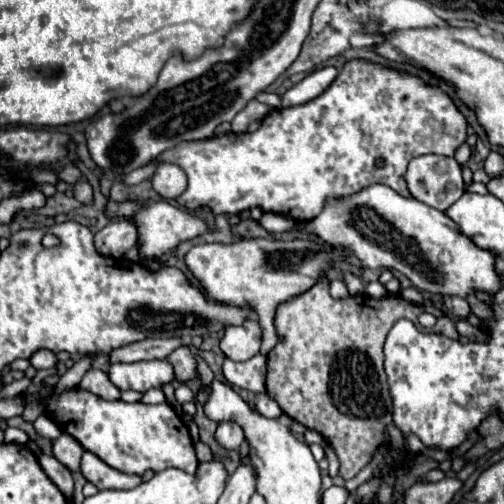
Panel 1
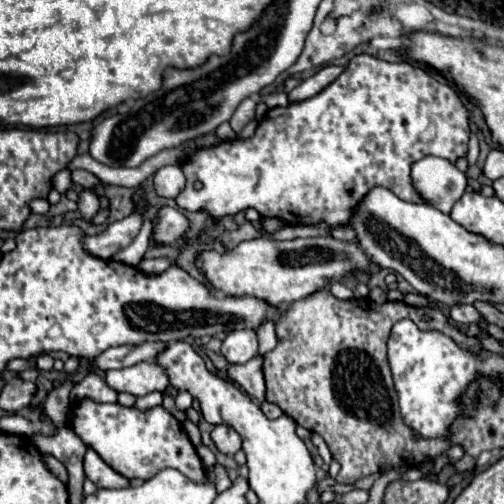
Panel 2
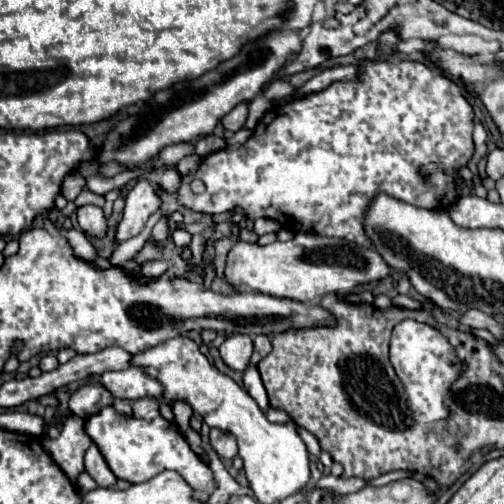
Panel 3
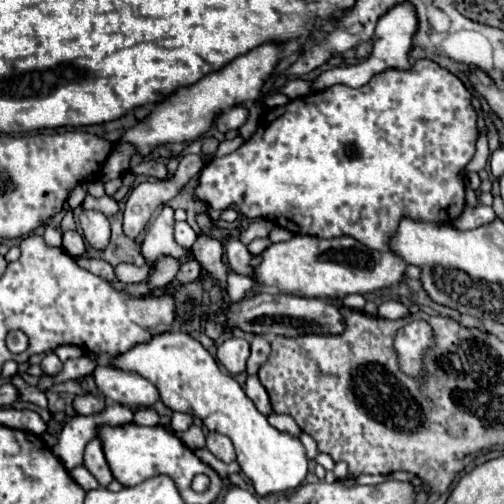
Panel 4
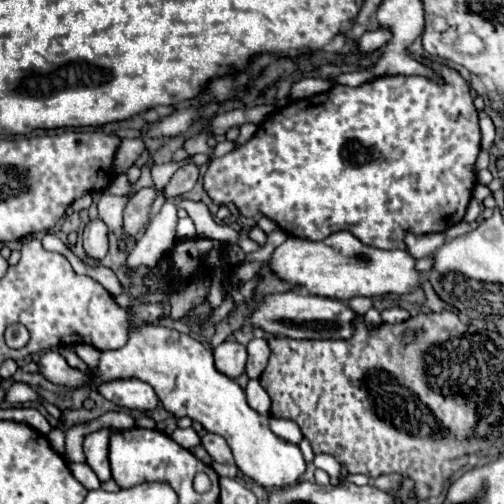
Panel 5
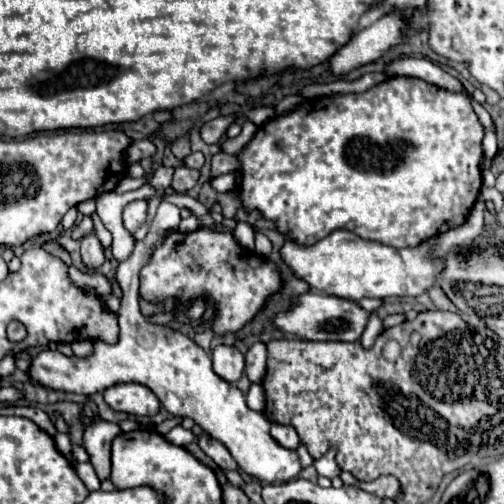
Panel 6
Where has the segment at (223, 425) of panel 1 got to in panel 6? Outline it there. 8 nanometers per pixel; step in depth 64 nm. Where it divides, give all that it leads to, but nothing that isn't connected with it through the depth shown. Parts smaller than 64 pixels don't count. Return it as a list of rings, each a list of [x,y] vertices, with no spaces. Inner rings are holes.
[[[202,434],[202,436],[198,438],[198,444],[200,444],[200,448],[202,448],[222,470],[236,470],[236,468],[238,468],[238,464],[234,462],[232,454],[228,452],[228,448],[226,448],[222,442],[214,440],[214,438],[208,436],[208,434]]]

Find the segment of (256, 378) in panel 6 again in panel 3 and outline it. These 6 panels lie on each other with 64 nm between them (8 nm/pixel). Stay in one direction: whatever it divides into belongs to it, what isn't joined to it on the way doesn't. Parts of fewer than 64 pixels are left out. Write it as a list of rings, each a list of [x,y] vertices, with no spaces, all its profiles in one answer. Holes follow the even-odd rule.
[[[256,336],[256,338],[254,338],[254,354],[252,354],[250,364],[258,364],[270,350],[272,350],[270,338],[268,338],[268,336]]]

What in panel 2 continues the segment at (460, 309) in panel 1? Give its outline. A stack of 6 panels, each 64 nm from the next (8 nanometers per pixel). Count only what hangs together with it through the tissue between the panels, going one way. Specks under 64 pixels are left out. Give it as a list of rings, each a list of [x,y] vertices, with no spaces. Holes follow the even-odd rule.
[[[454,304],[450,306],[450,318],[458,324],[478,324],[480,314],[470,304]]]

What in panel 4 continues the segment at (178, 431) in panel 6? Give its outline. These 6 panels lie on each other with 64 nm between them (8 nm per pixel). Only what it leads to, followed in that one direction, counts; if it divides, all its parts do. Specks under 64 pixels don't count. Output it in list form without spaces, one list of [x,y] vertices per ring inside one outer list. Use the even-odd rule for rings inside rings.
[[[196,425],[190,426],[190,428],[183,434],[176,433],[176,436],[178,436],[184,444],[190,446],[188,448],[191,450],[195,450],[196,448],[204,448],[206,445],[206,438],[203,434],[202,428]]]

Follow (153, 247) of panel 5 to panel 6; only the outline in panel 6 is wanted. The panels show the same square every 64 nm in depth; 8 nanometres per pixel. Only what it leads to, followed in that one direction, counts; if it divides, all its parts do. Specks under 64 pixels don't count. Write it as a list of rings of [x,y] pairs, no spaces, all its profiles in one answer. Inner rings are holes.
[[[162,202],[158,214],[150,224],[146,238],[138,240],[130,258],[120,262],[116,280],[124,296],[118,312],[118,322],[120,322],[118,344],[110,346],[104,342],[94,342],[94,354],[90,358],[76,358],[76,356],[68,358],[58,350],[44,350],[32,360],[30,376],[32,380],[42,382],[52,390],[64,390],[64,392],[76,392],[88,396],[94,392],[102,392],[114,384],[124,384],[124,382],[144,384],[158,396],[160,404],[170,414],[180,418],[192,418],[212,438],[220,440],[232,452],[232,458],[236,460],[240,470],[268,484],[290,482],[302,470],[296,450],[288,450],[276,444],[276,440],[272,440],[270,420],[262,412],[254,412],[246,406],[246,398],[236,388],[236,384],[216,376],[216,372],[212,370],[210,352],[202,350],[194,340],[168,326],[152,324],[148,318],[144,324],[144,316],[138,308],[138,274],[142,266],[146,266],[148,260],[152,258],[152,252],[164,242],[164,236],[168,236],[168,232],[178,230],[178,224],[180,224],[180,208],[176,208],[170,202]]]

